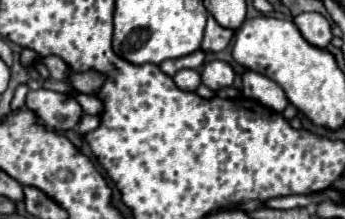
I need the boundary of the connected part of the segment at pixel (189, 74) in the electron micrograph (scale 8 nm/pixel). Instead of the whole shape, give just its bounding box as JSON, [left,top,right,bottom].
[173,69,201,91]

